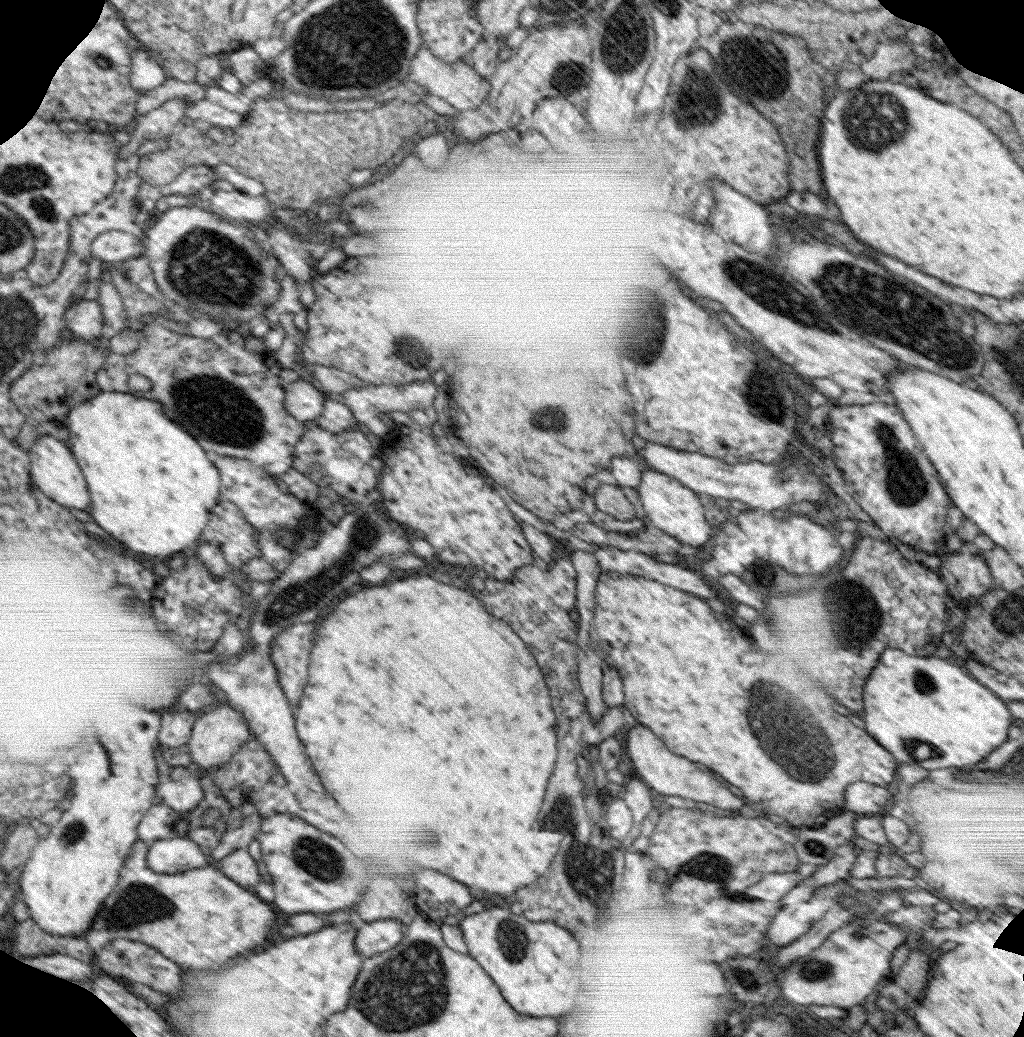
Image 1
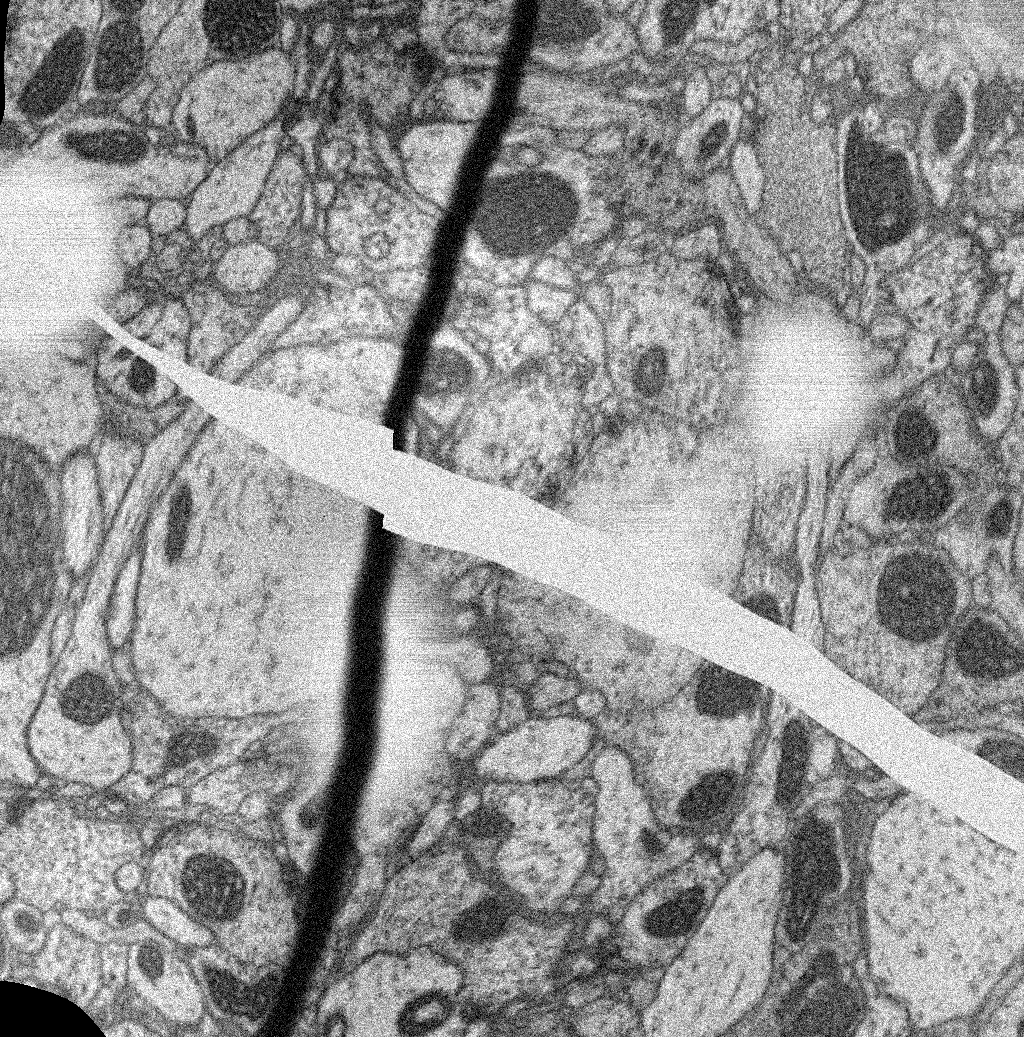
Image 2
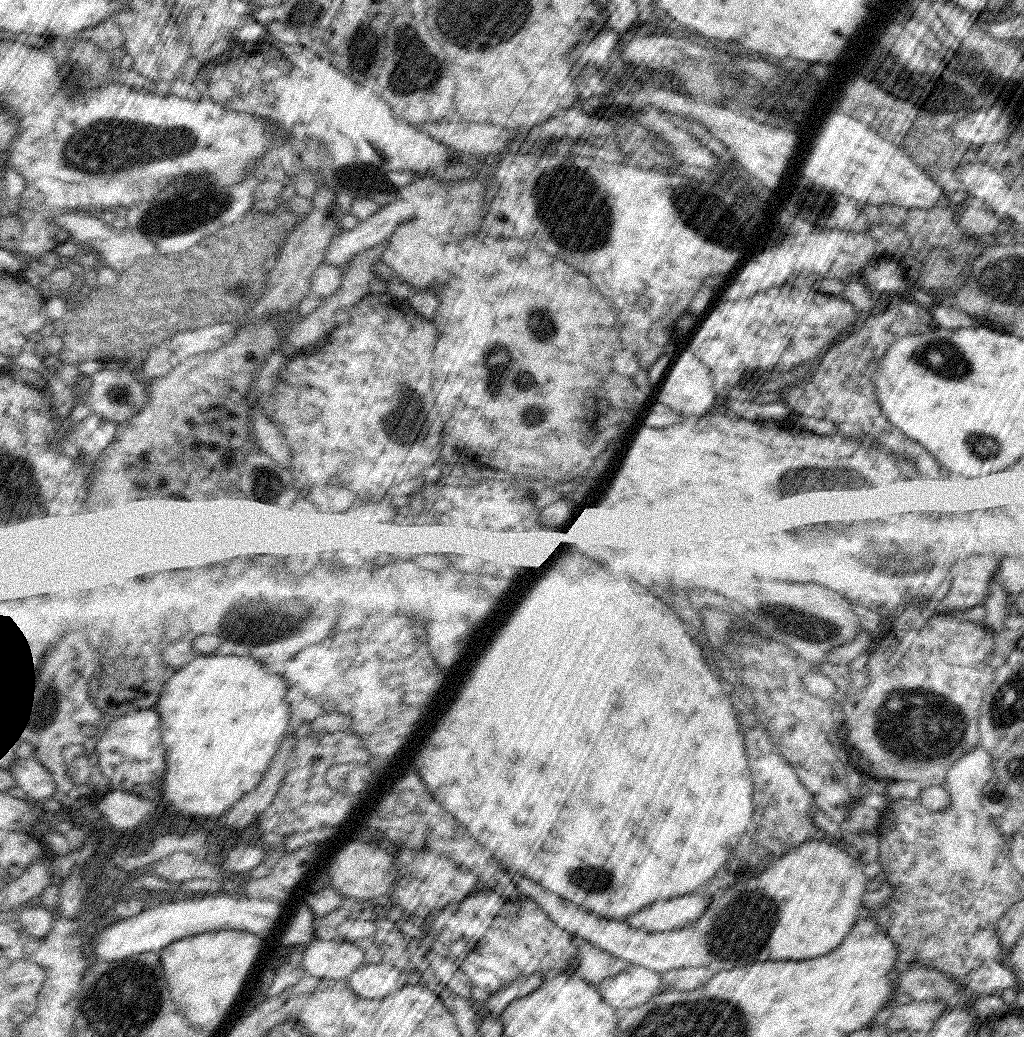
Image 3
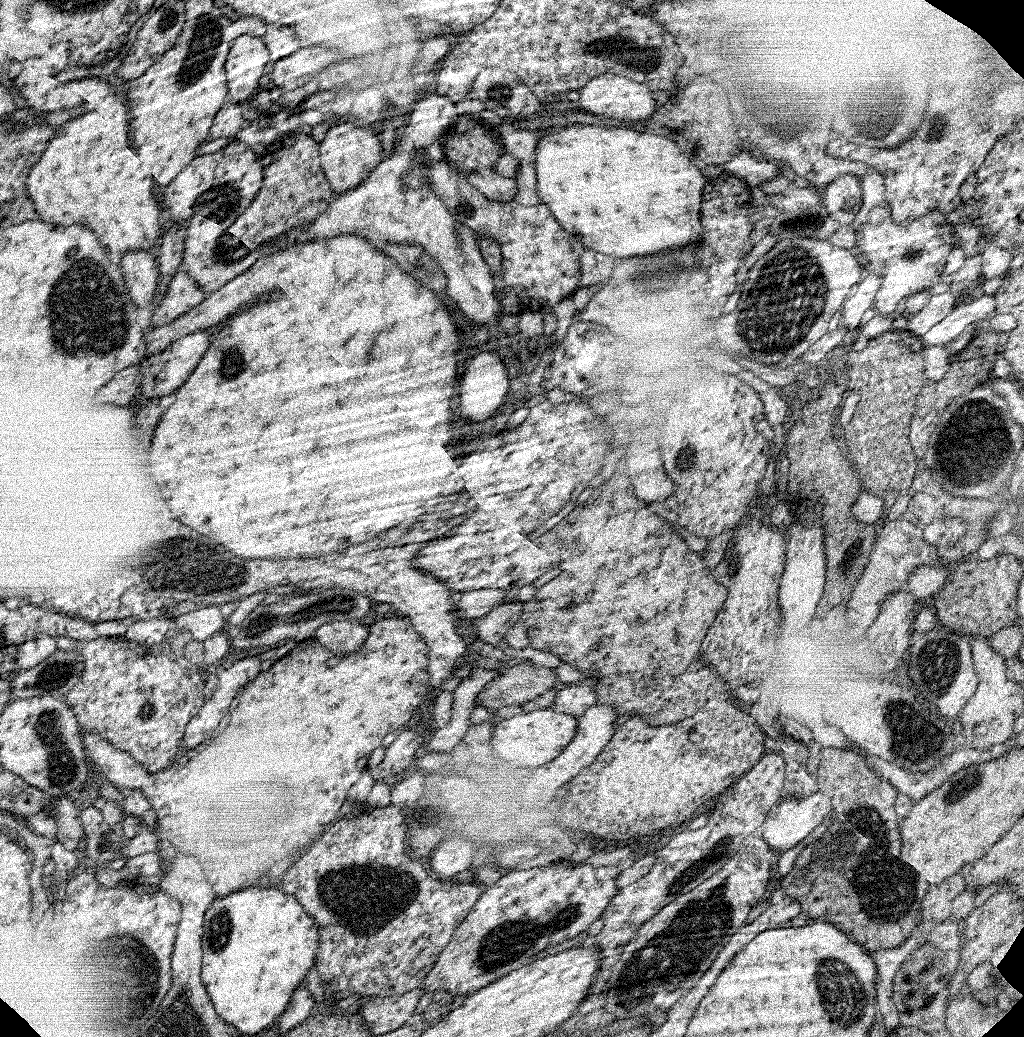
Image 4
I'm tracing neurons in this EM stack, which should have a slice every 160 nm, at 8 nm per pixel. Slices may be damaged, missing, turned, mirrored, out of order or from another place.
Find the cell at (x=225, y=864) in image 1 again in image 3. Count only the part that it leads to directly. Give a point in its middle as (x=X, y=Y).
(x=450, y=973)

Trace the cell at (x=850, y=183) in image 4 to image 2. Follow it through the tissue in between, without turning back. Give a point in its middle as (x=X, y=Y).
(x=696, y=97)

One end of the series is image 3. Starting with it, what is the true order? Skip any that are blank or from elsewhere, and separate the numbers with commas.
3, 2, 1, 4

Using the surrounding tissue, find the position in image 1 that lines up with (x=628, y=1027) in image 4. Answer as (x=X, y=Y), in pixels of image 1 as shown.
(x=998, y=349)

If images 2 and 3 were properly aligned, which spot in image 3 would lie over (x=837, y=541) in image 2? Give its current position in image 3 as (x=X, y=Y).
(x=452, y=115)

